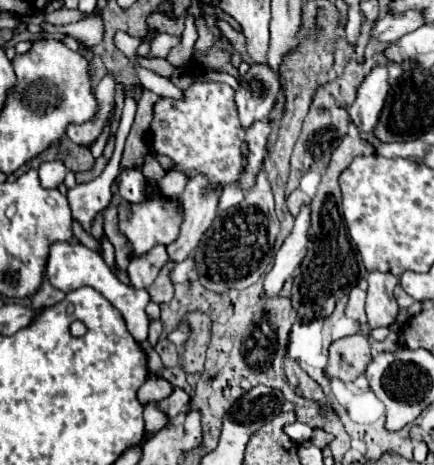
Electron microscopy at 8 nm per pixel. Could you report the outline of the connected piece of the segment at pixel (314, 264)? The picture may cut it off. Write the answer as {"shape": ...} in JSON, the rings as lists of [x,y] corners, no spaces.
{"shape":[[[346,135],[338,149],[332,153],[332,159],[326,167],[326,173],[322,175],[322,181],[316,189],[314,201],[310,205],[310,215],[312,215],[312,249],[308,249],[302,265],[300,265],[300,275],[294,279],[292,285],[292,309],[296,313],[298,323],[314,321],[314,319],[326,319],[332,315],[334,305],[338,301],[338,291],[350,293],[350,289],[356,285],[360,277],[360,263],[356,259],[356,245],[352,245],[352,239],[348,237],[348,227],[344,225],[344,217],[340,213],[340,185],[338,177],[342,169],[346,169],[354,157],[358,155],[374,155],[376,149],[372,143]]]}

